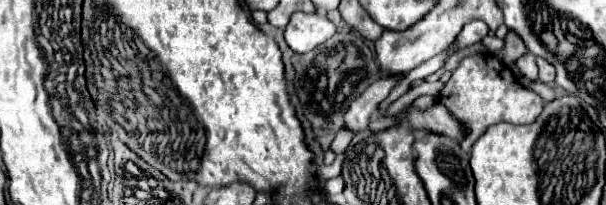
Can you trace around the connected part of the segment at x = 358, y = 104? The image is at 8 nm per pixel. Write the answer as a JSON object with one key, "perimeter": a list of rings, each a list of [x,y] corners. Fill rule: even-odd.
{"perimeter":[[[384,76],[374,84],[370,84],[358,98],[354,98],[344,114],[344,128],[348,128],[352,134],[362,132],[368,126],[368,118],[372,116],[372,112],[390,94],[396,80],[400,78],[402,76],[388,76],[388,78]]]}

